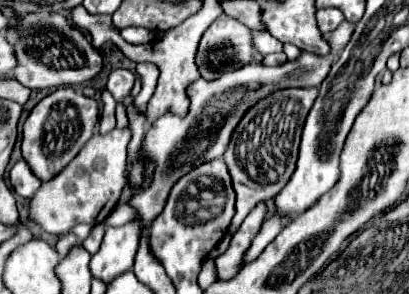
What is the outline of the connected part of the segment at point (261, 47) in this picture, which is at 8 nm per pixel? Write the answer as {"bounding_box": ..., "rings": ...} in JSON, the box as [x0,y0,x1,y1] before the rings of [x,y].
{"bounding_box":[253,31,283,55],"rings":[[[253,31],[253,47],[261,55],[281,53],[283,51],[283,43],[277,41],[277,39],[273,39],[267,31]]]}

